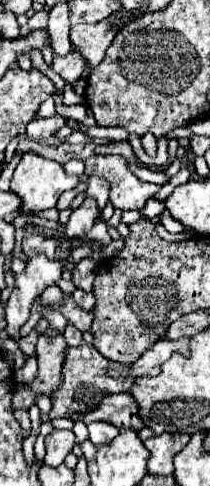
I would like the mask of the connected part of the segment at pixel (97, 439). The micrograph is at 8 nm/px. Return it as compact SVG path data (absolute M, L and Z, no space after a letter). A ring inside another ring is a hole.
M104 421L90 423L88 429L90 429L90 441L92 441L94 445L110 443L110 441L118 435L118 429L116 429L112 423L104 423Z

